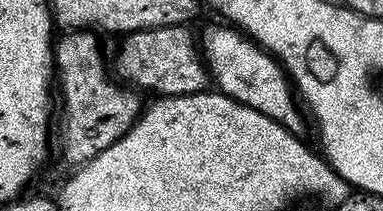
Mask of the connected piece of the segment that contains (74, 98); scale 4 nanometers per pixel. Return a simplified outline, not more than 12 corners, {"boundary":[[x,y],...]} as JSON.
{"boundary":[[96,32],[53,50],[61,153],[80,167],[127,135],[142,94],[105,74]]}

